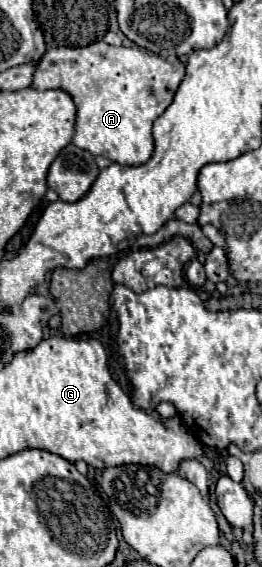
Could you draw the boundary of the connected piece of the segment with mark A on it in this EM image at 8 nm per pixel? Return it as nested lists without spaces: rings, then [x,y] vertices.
[[[96,41],[86,47],[58,47],[44,53],[32,87],[66,89],[78,107],[72,143],[92,155],[108,157],[120,165],[142,165],[154,153],[152,123],[172,103],[184,77],[182,61],[168,61],[136,45],[114,47]]]

